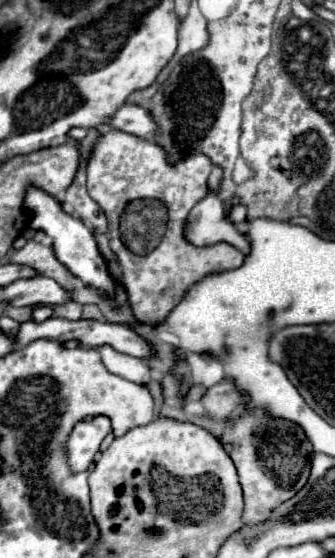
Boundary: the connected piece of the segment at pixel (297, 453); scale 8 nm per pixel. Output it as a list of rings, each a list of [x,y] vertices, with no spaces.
[[[258,408],[258,414],[238,416],[226,426],[226,438],[220,442],[230,446],[230,458],[236,464],[244,490],[244,524],[248,526],[266,522],[268,514],[290,500],[310,476],[314,448],[304,430],[290,420],[270,416],[264,408]]]

